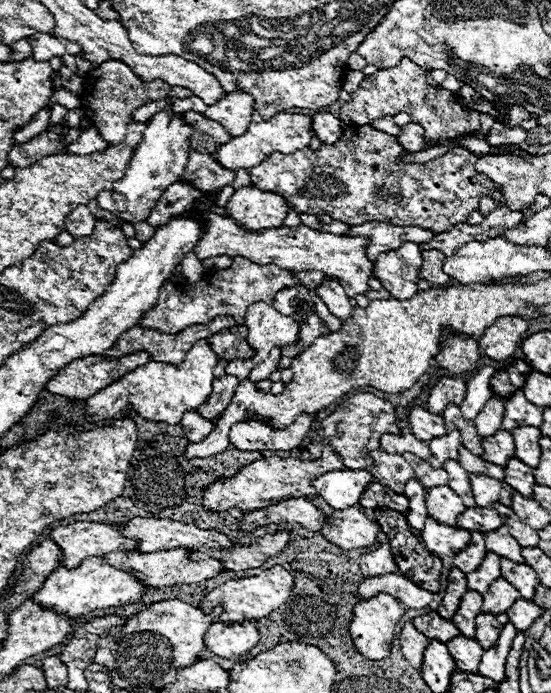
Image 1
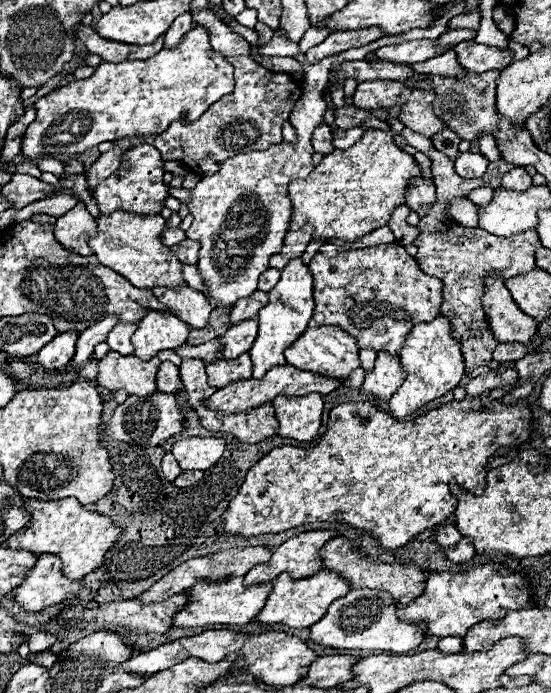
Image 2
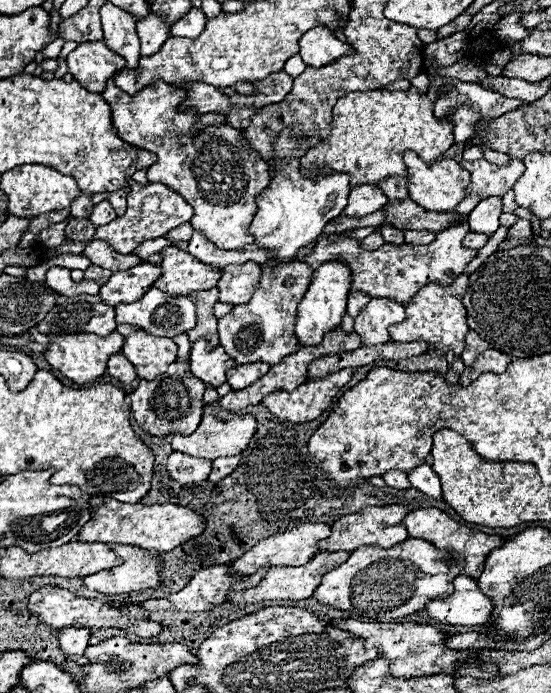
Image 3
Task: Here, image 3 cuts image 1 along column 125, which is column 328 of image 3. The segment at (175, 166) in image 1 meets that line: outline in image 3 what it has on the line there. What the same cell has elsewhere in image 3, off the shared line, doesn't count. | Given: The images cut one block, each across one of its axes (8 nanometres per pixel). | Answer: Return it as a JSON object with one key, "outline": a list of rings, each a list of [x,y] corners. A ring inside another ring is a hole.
{"outline":[[[290,130],[282,132],[282,136],[278,136],[274,150],[276,156],[268,162],[270,164],[270,186],[264,188],[264,192],[256,198],[258,204],[258,212],[250,224],[250,234],[254,238],[262,238],[272,234],[274,230],[278,230],[278,238],[280,240],[256,240],[258,248],[270,250],[272,258],[268,262],[288,262],[292,260],[306,244],[310,244],[322,230],[324,226],[340,216],[342,208],[346,208],[346,200],[350,194],[350,178],[348,176],[338,176],[338,174],[318,174],[314,172],[314,176],[302,176],[302,166],[300,166],[300,156],[306,152],[306,144],[304,144],[304,136],[290,136]]]}

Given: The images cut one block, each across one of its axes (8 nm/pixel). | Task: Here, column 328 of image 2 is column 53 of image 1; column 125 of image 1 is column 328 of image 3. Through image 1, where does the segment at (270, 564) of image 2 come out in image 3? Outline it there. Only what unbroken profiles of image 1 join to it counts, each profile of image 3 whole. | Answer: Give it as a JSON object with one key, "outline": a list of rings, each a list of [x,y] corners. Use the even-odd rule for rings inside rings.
{"outline":[[[372,506],[372,508],[364,508],[356,514],[348,514],[348,516],[342,516],[340,520],[336,520],[332,524],[332,534],[324,540],[318,542],[318,552],[320,550],[346,550],[346,552],[352,552],[354,548],[360,548],[360,546],[380,546],[380,548],[390,548],[394,544],[400,544],[408,538],[408,534],[402,530],[400,522],[402,518],[410,512],[410,508],[406,506]]]}

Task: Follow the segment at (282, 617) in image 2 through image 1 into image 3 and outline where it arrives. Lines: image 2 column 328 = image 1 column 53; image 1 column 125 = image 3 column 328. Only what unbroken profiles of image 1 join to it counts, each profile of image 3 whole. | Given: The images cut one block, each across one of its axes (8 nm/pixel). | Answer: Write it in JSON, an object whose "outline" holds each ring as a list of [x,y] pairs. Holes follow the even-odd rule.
{"outline":[[[408,538],[394,548],[356,548],[344,564],[322,576],[320,586],[314,590],[314,598],[336,610],[376,618],[376,622],[392,622],[394,618],[422,610],[428,600],[448,594],[458,574],[462,574],[462,564],[458,564],[458,560],[446,556],[446,552],[438,552],[434,546],[426,544],[426,540]],[[436,574],[446,574],[450,582],[434,582]]]}

